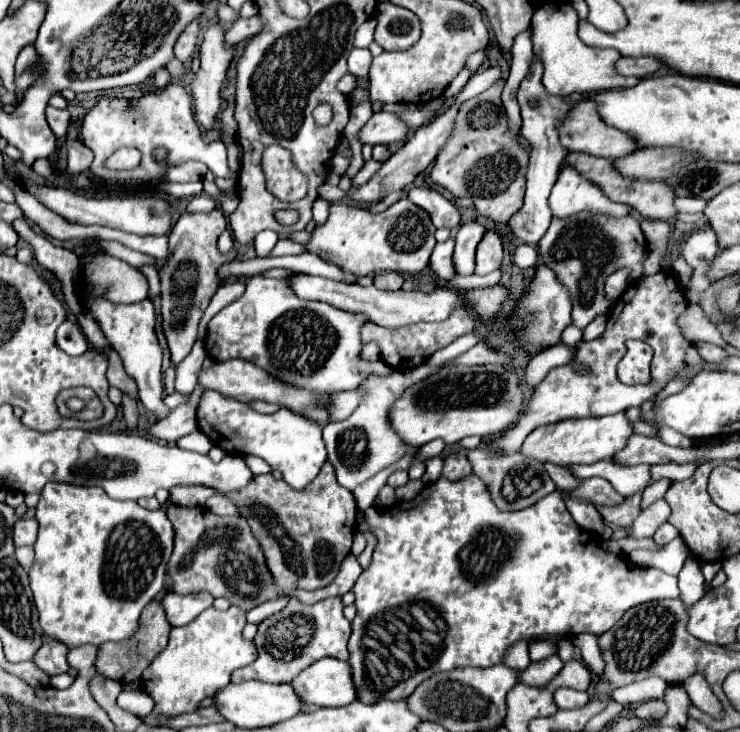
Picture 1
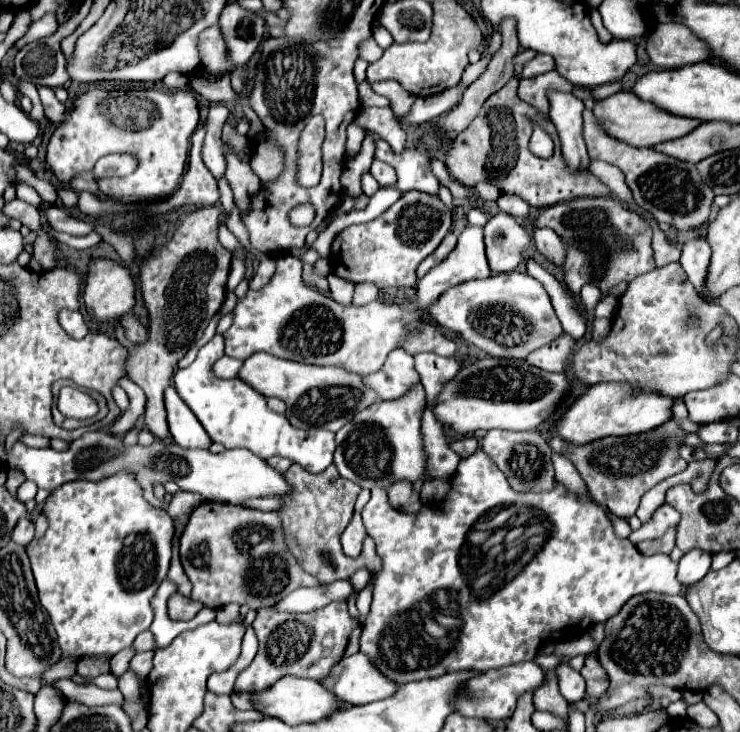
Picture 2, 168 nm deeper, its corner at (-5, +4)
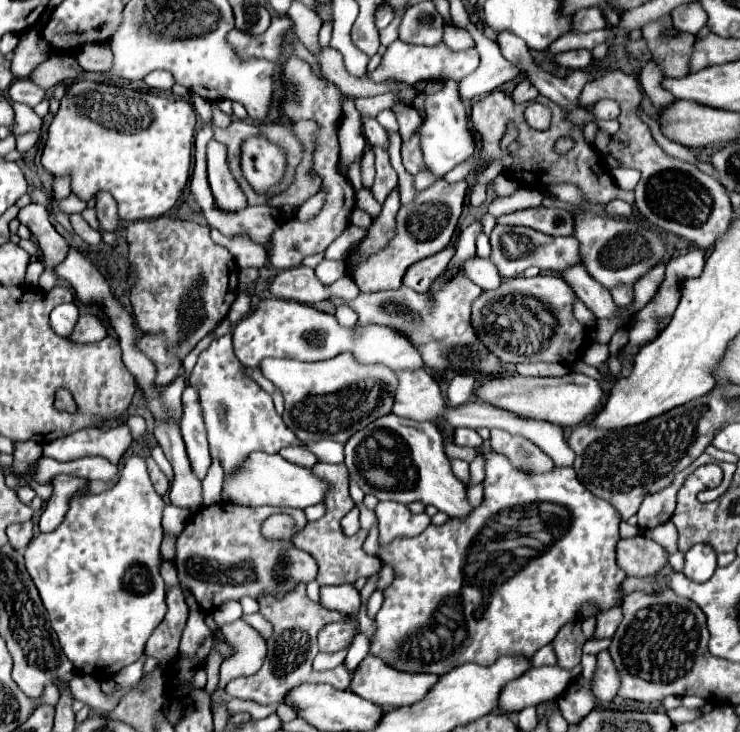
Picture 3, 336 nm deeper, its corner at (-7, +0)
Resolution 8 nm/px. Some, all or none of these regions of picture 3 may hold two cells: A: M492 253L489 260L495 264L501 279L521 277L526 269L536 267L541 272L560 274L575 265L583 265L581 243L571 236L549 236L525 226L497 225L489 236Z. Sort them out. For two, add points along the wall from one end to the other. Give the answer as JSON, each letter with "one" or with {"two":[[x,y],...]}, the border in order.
{"A":"one"}

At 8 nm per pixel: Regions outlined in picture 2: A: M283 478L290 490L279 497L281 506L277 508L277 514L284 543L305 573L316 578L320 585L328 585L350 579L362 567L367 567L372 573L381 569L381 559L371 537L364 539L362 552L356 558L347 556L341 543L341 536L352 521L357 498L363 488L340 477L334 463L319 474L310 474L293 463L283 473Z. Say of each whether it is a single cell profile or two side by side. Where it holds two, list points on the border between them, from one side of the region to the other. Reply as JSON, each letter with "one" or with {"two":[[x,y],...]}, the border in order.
{"A":"one"}

